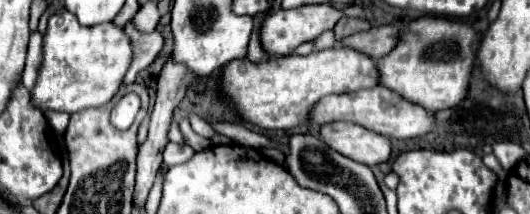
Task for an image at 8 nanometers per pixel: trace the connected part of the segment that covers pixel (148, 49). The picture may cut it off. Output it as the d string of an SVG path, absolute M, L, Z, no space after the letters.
M133 20L127 22L125 30L127 30L129 38L135 42L135 58L133 58L133 64L131 64L127 78L125 78L125 84L131 84L131 82L135 82L135 76L141 70L145 70L157 58L157 54L163 48L163 36L161 36L159 30L153 30L151 34L139 32L133 24Z

